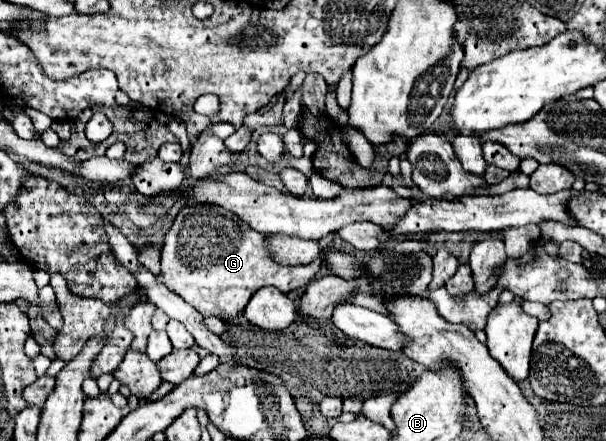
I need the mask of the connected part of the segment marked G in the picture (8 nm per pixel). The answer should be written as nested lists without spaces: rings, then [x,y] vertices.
[[[185,205],[181,211],[179,211],[179,215],[175,217],[175,221],[173,221],[173,227],[169,229],[169,233],[167,233],[167,237],[165,237],[165,245],[163,245],[163,251],[161,251],[161,277],[157,277],[161,283],[165,283],[171,291],[175,291],[179,297],[183,297],[189,305],[193,305],[203,317],[209,317],[209,315],[215,315],[215,317],[221,317],[221,319],[235,319],[237,315],[239,315],[239,311],[243,311],[245,309],[245,305],[247,305],[247,301],[251,299],[251,295],[257,291],[257,289],[261,289],[261,287],[265,287],[265,285],[273,285],[273,287],[277,287],[279,291],[283,291],[283,293],[289,293],[289,291],[295,291],[295,289],[301,289],[301,287],[307,287],[307,283],[311,281],[311,279],[315,279],[319,273],[323,273],[325,271],[325,263],[323,263],[323,259],[319,257],[319,259],[315,259],[315,261],[311,261],[311,263],[307,263],[307,265],[279,265],[273,257],[271,257],[271,251],[267,249],[267,237],[263,235],[263,233],[259,233],[259,231],[255,231],[255,229],[251,229],[245,221],[239,221],[239,217],[235,217],[233,213],[227,213],[225,209],[219,209],[219,205],[215,207],[215,205]]]

